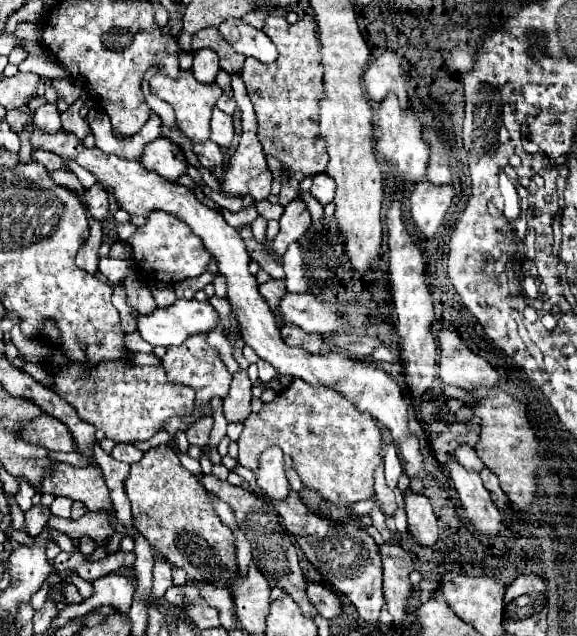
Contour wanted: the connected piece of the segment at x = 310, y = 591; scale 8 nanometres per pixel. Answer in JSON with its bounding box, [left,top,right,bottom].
[307,584,343,620]

